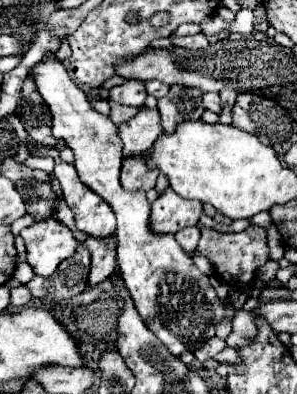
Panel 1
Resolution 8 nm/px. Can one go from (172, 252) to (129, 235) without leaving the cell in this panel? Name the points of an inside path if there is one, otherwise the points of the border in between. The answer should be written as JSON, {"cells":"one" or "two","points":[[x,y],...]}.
{"cells":"one","points":[[153,238]]}

